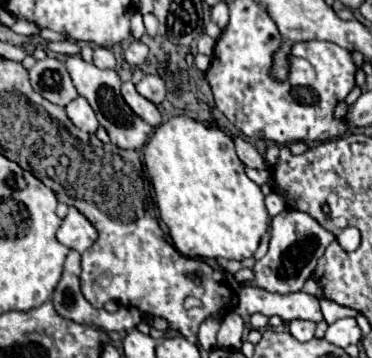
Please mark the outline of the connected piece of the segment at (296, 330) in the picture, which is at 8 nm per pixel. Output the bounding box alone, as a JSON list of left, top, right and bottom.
[290,320,316,342]

